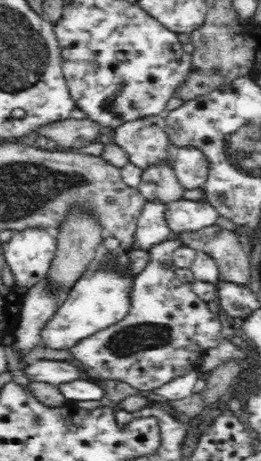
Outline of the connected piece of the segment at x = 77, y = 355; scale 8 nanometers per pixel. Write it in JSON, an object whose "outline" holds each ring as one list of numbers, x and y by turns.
{"outline":[[170,238,161,244,153,245,149,249,150,261,147,262,142,273,135,277,135,283,131,287,131,309,128,311,127,317,124,317,121,322,111,325,110,328,94,333,89,339,82,340,73,349,72,357,78,361,76,365,80,369,86,369,88,378,102,379,102,381,116,379,140,391,150,391,162,385,158,379,158,369,164,369,164,365,170,367,170,365,178,363,178,369,180,369,180,365,184,365,186,371,180,369,180,373,178,373,178,377,180,377,197,368,202,354,207,350,219,346,222,337,219,316,208,309,207,303,198,298,193,289,178,280,174,270,173,253,182,247,185,245,180,238]]}

